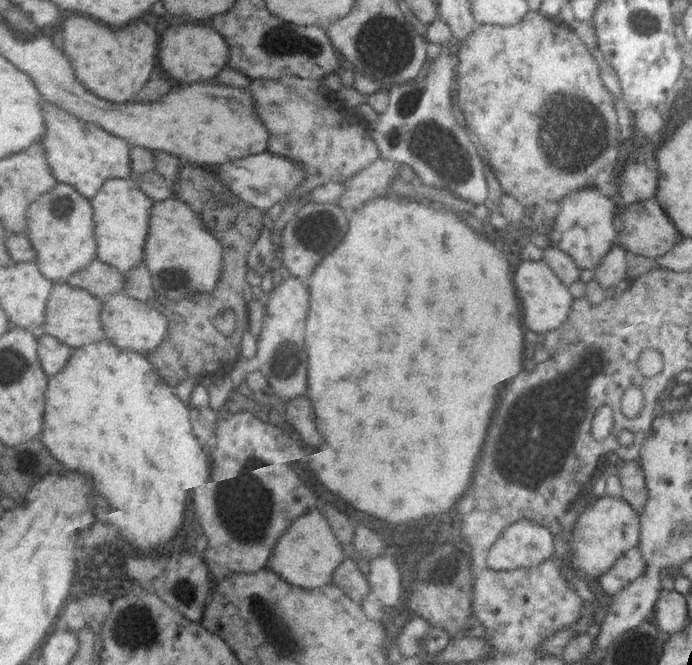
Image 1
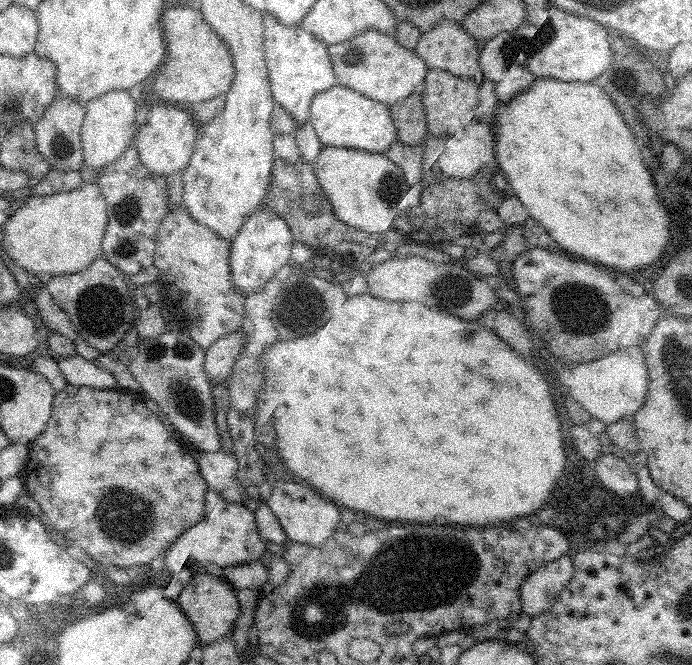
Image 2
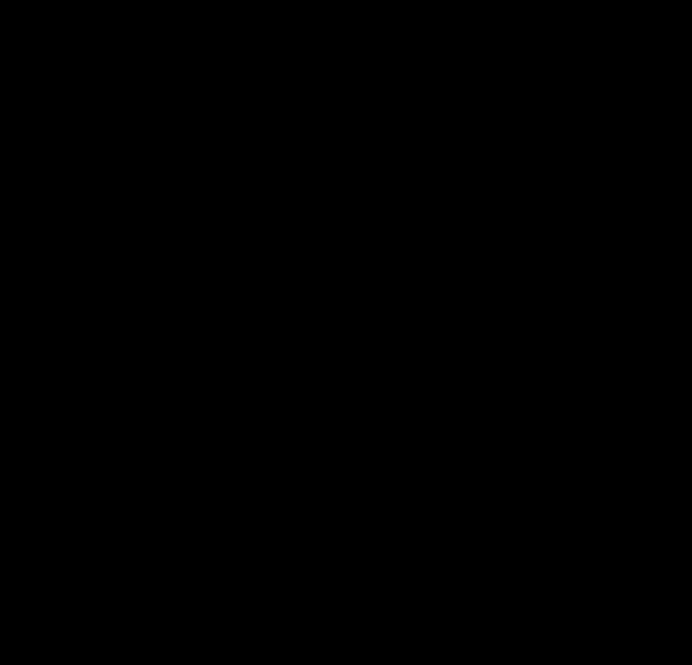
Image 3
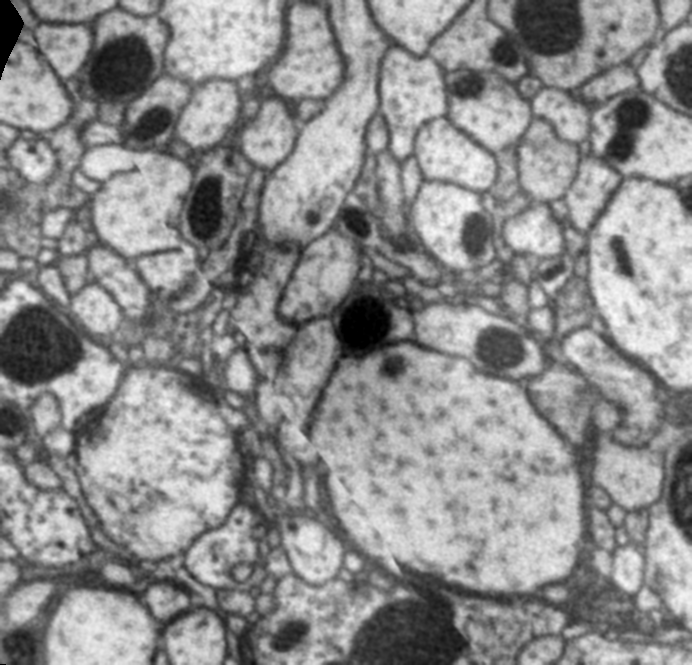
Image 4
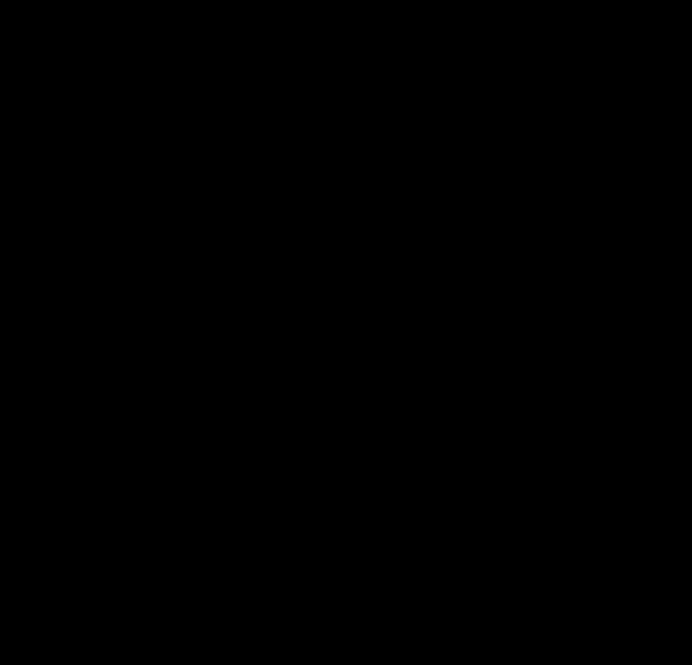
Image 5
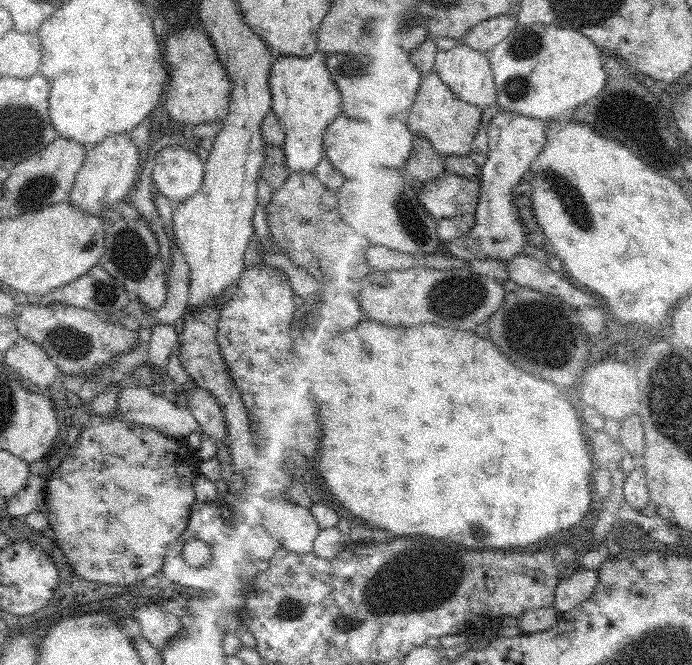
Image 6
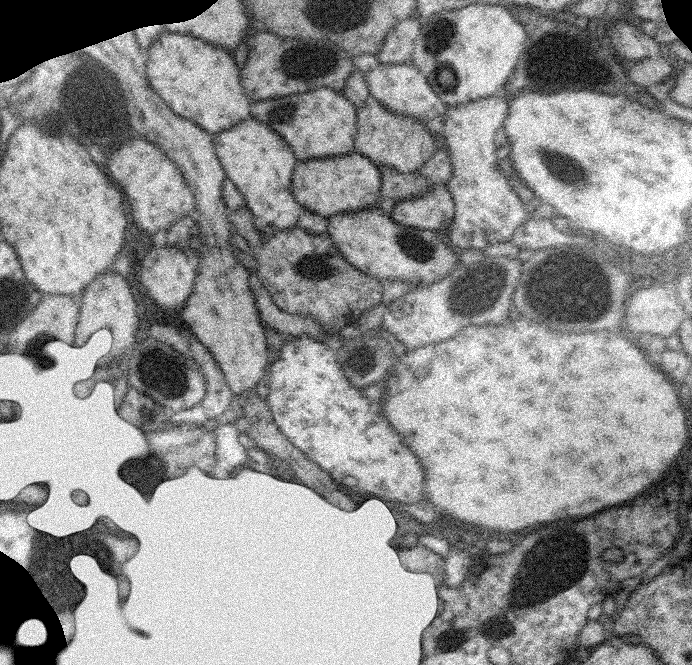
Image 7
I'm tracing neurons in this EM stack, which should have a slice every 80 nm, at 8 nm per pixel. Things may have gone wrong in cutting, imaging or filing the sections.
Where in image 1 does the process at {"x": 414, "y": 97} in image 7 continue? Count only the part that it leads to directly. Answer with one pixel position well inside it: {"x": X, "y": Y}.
{"x": 22, "y": 292}

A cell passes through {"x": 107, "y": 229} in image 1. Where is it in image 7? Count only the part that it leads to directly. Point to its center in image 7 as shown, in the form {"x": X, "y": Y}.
{"x": 351, "y": 183}

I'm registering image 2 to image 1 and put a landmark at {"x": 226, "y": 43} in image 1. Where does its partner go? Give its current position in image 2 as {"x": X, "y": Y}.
{"x": 146, "y": 158}

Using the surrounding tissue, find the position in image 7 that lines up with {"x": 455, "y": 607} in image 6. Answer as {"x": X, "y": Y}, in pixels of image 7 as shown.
{"x": 596, "y": 575}

